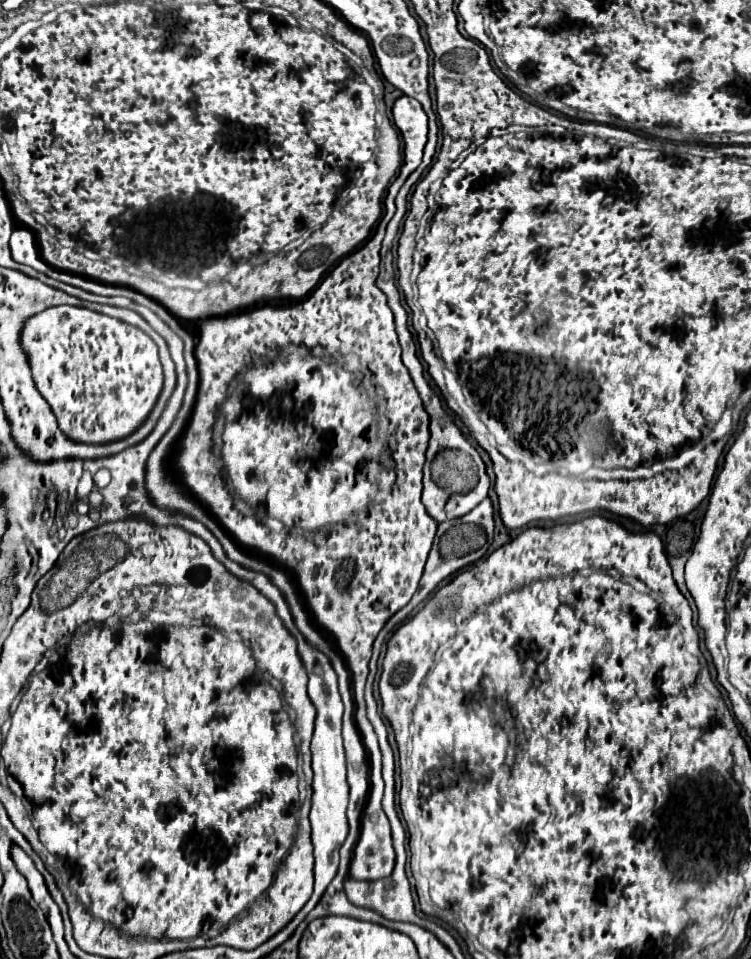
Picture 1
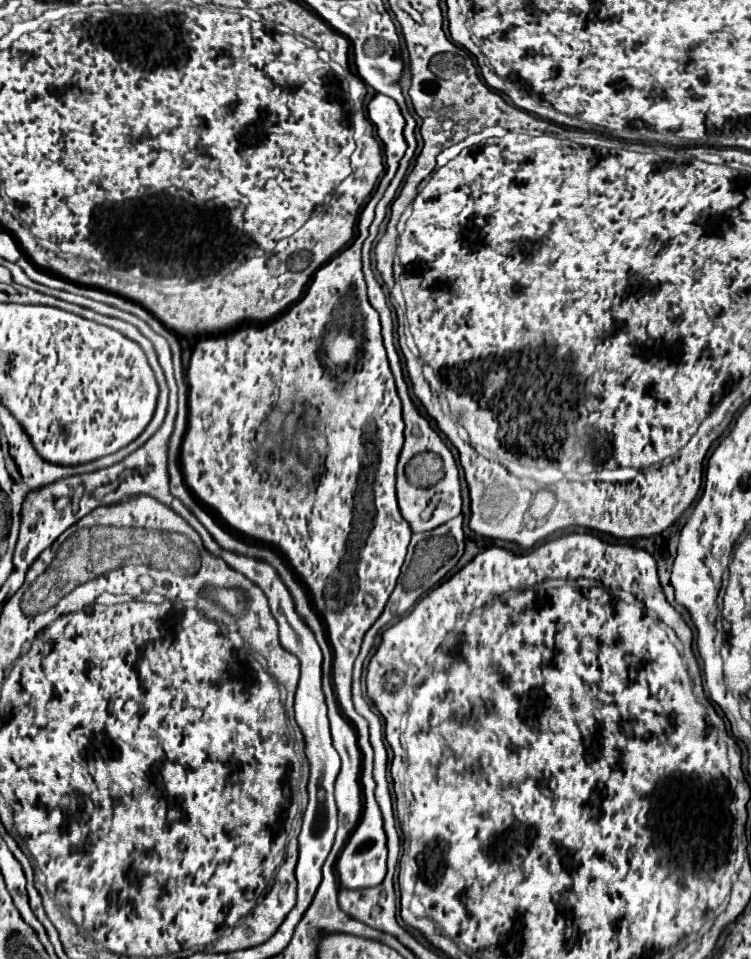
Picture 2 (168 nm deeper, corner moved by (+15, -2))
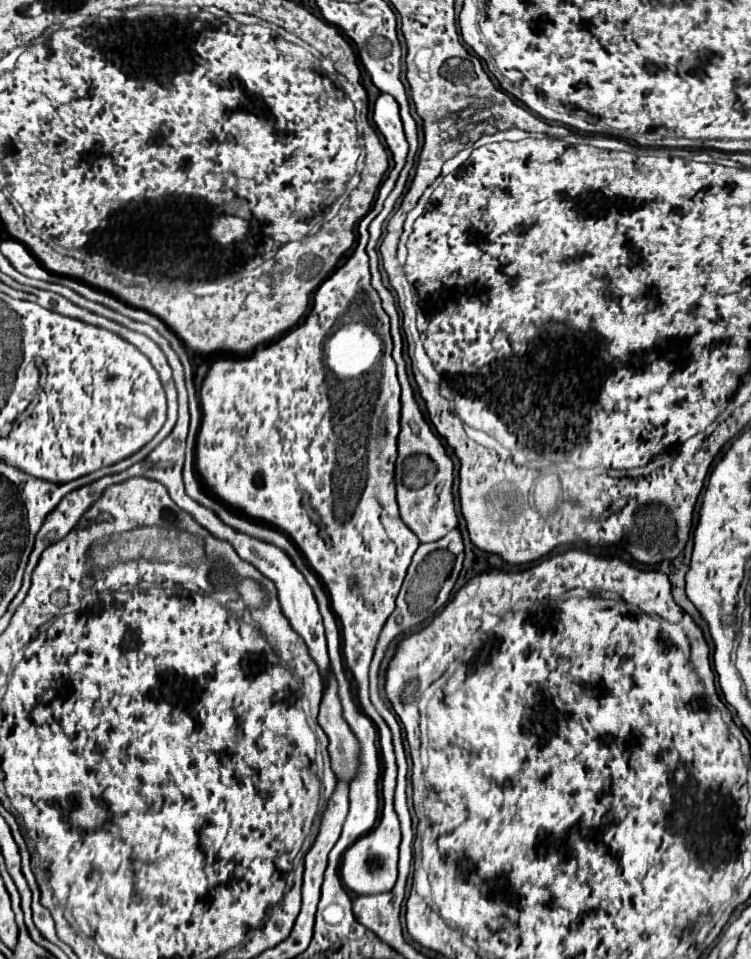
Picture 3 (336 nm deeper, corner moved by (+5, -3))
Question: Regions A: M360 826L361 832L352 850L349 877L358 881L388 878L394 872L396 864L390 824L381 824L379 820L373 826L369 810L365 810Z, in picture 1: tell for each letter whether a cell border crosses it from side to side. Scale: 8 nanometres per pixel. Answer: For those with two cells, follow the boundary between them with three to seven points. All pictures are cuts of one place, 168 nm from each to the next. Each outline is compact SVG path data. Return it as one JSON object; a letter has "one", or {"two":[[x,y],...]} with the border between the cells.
{"A":"one"}

